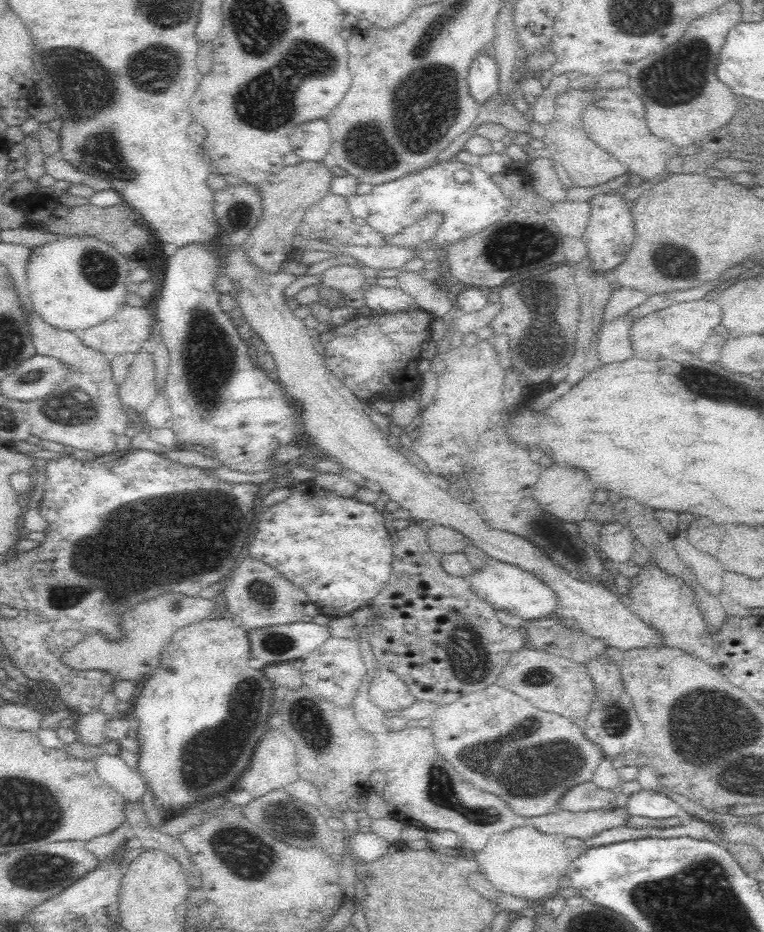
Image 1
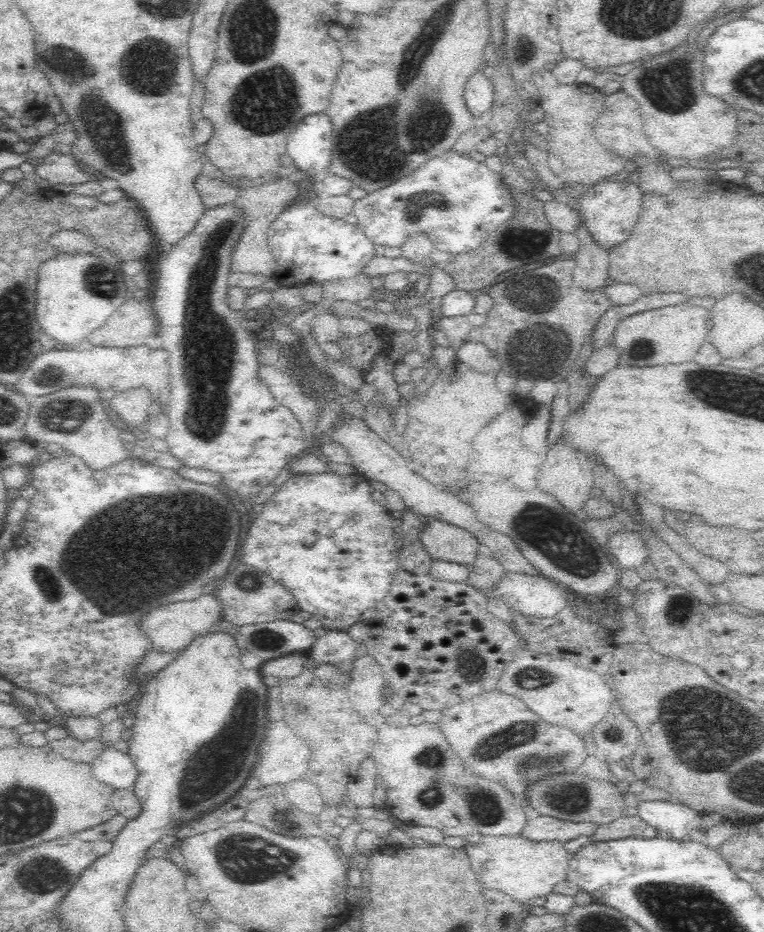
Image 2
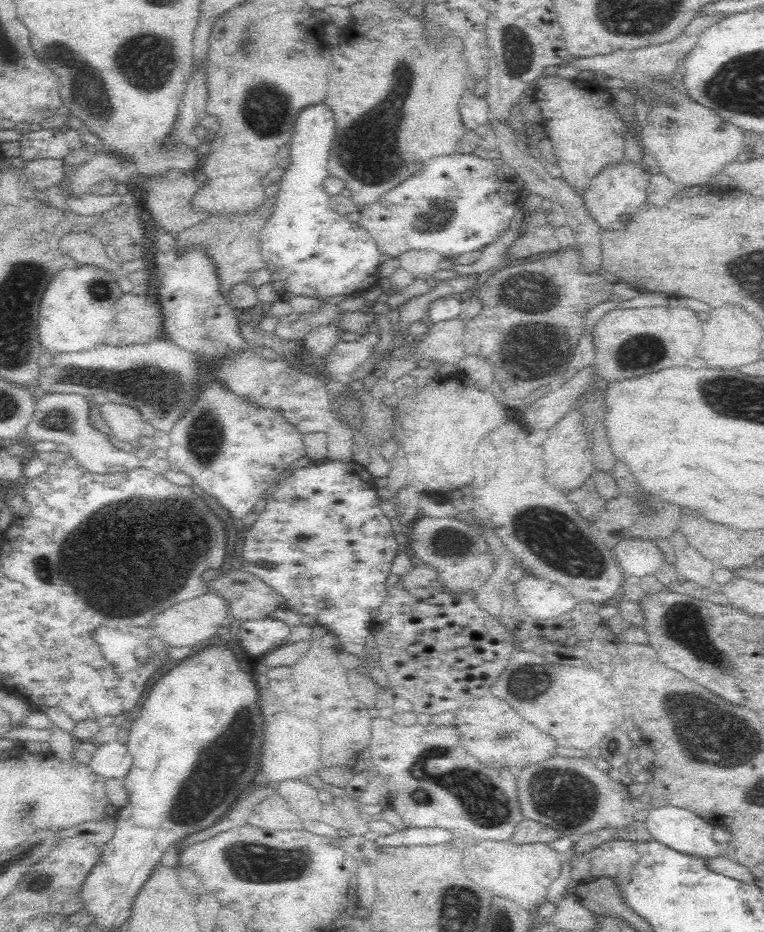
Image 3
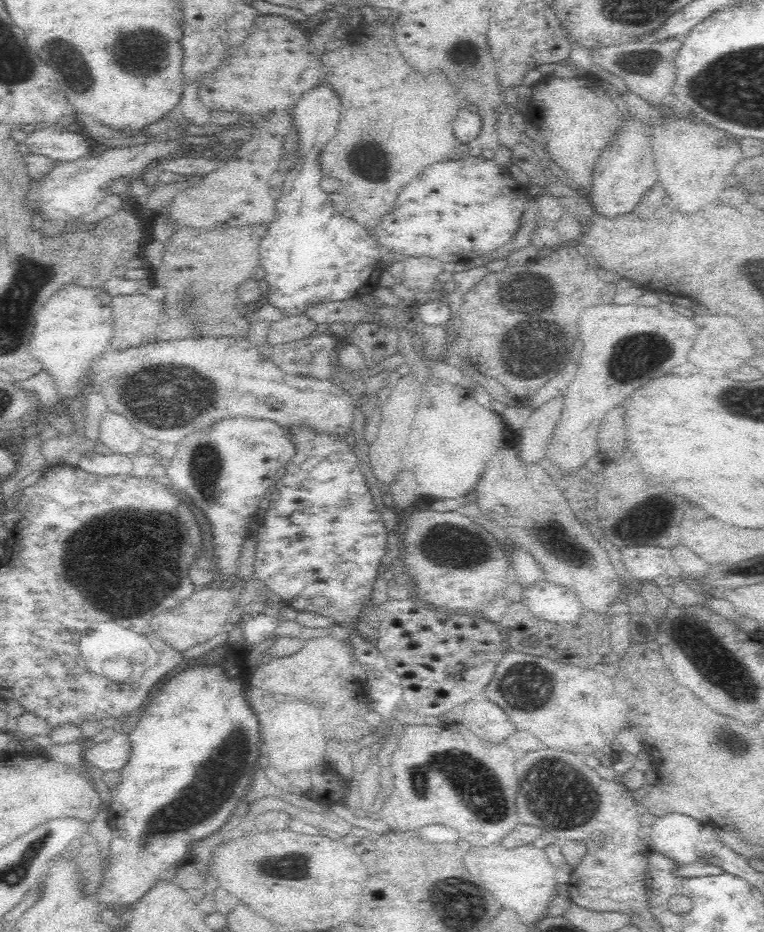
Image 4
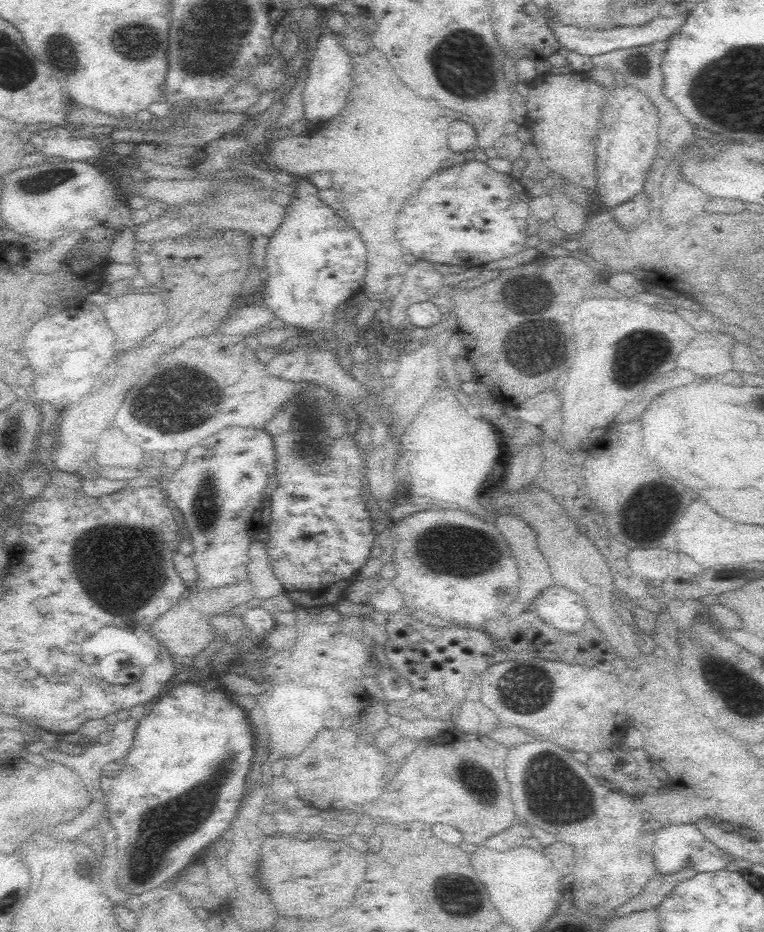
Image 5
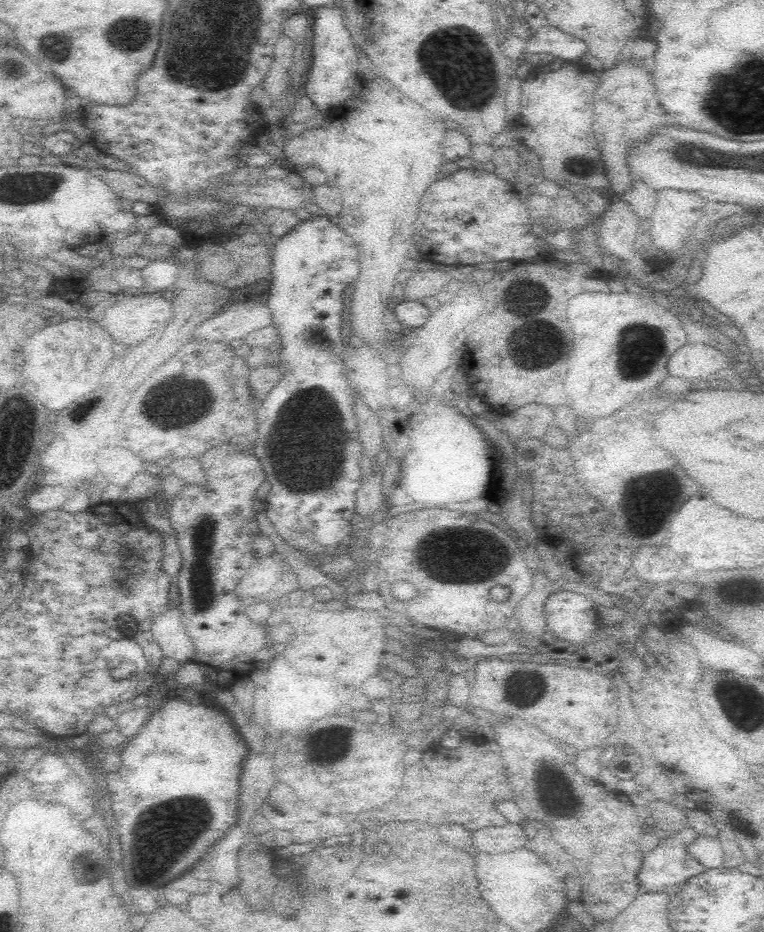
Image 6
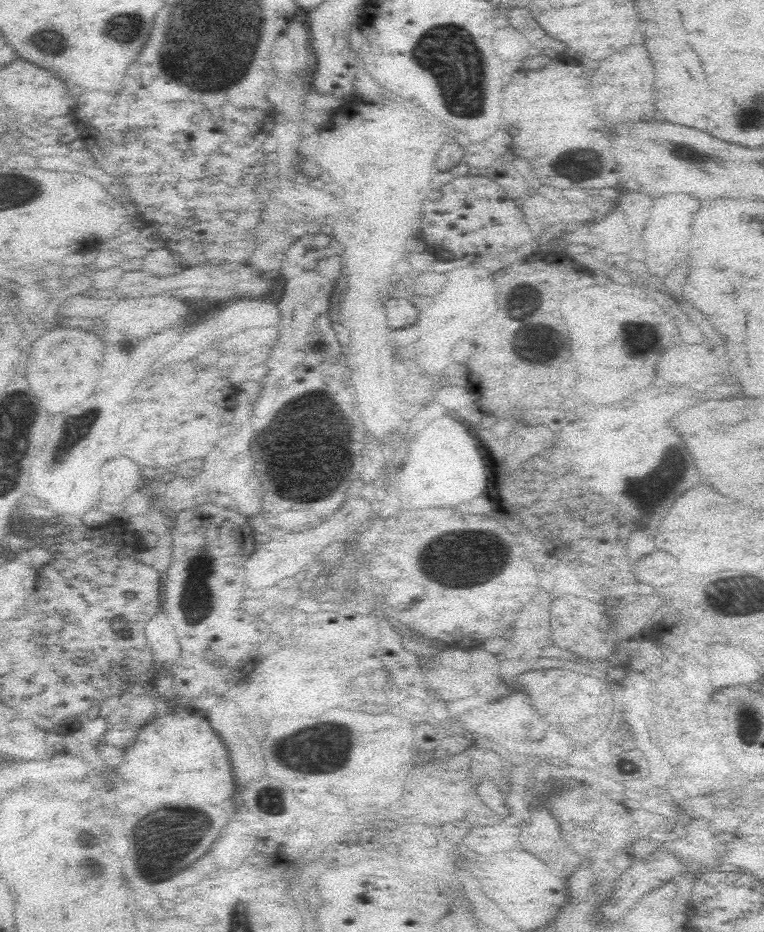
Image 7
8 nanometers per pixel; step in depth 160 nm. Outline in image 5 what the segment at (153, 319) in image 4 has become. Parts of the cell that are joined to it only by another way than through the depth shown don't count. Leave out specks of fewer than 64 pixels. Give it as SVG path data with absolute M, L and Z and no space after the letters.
M124 294L104 304L104 316L116 334L116 350L122 350L138 344L138 340L152 334L166 320L166 306L154 294Z

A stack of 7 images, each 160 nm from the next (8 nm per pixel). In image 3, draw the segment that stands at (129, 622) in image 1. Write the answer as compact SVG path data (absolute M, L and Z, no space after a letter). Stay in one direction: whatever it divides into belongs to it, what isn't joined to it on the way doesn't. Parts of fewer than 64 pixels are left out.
M209 590L196 598L176 603L172 608L154 615L150 629L154 631L156 637L171 647L190 646L197 648L201 647L202 642L216 635L218 631L223 631L228 626L229 618L229 606L226 600L216 592Z

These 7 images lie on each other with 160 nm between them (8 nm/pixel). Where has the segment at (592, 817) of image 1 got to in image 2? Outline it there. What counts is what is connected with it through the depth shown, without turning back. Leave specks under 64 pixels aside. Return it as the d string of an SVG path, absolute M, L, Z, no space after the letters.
M536 816L524 825L522 836L528 840L558 841L568 843L574 838L586 839L594 832L597 826L592 823L572 823L558 820L549 816Z

